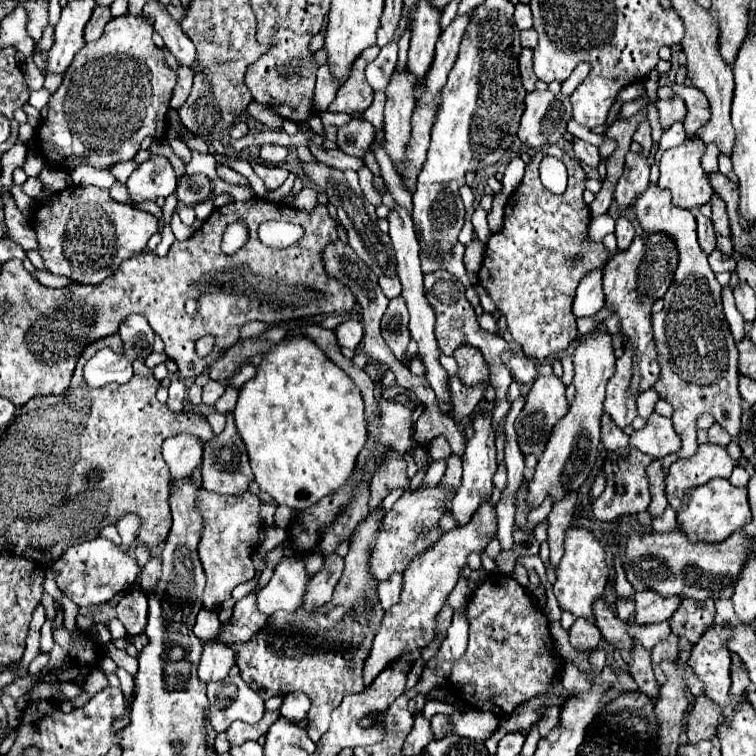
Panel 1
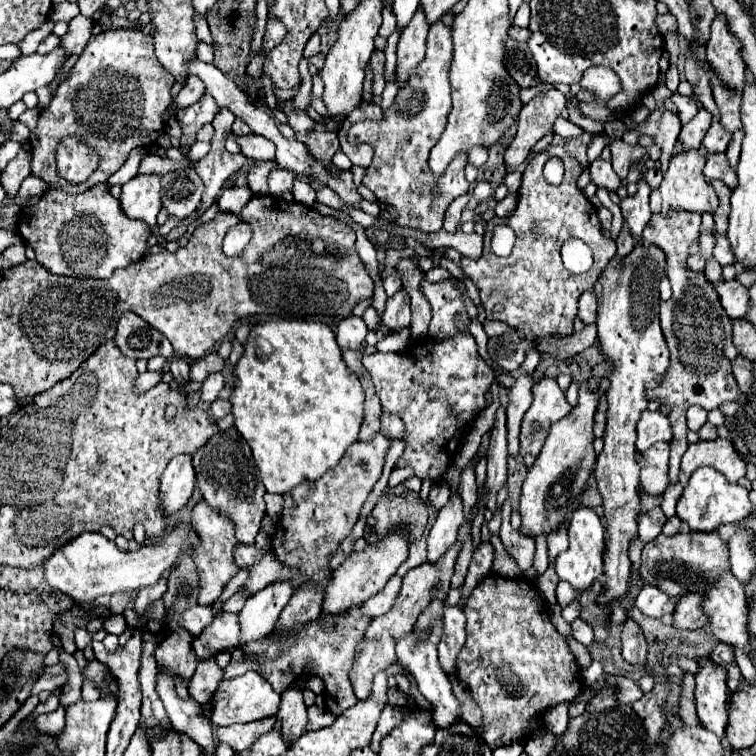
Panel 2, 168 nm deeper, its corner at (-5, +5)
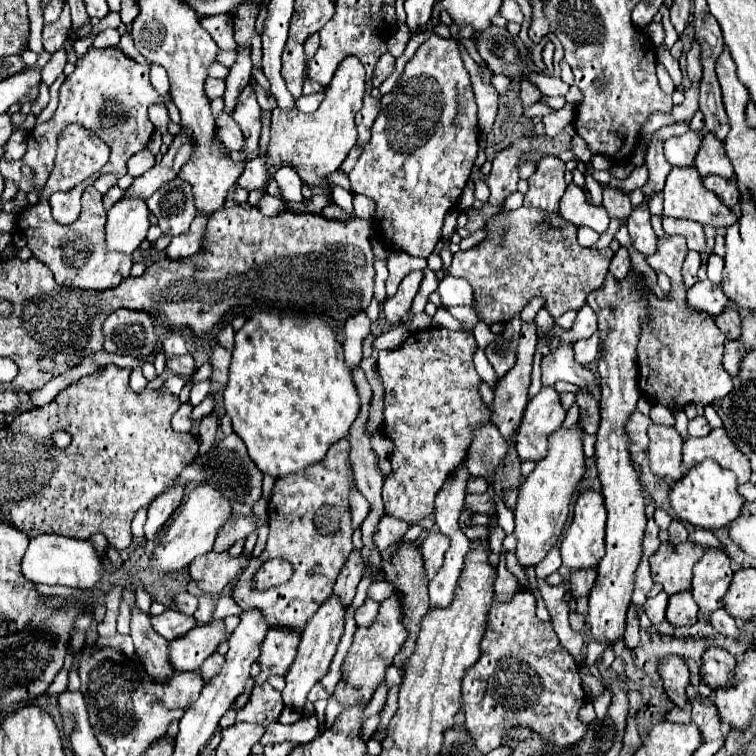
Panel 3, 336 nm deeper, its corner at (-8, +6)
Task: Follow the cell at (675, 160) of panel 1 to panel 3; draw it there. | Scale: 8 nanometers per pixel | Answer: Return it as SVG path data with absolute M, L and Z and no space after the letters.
M672 169L666 185L664 185L664 217L674 217L674 219L690 219L698 221L702 225L712 225L712 227L730 227L736 219L738 213L732 213L714 193L704 189L702 177L694 169Z

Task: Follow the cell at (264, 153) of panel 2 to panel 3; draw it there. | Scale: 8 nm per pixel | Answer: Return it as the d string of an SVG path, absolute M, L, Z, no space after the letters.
M222 113L216 119L216 133L222 139L224 147L228 151L242 151L244 149L244 137L242 131L238 129L238 125L232 121L232 117L226 117L226 113Z

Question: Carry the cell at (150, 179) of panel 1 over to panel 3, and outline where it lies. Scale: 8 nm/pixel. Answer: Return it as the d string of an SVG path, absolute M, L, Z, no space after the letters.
M124 197L108 211L108 249L134 253L150 229L150 209L140 197Z

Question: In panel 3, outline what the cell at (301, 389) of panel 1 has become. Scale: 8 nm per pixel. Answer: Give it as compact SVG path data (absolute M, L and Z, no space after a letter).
M256 313L246 321L246 325L240 331L236 331L234 339L236 339L236 345L234 345L234 351L232 351L230 381L224 389L224 411L232 419L234 433L240 435L240 439L246 443L248 455L252 457L252 461L258 465L258 469L264 475L270 475L274 479L282 479L290 473L298 473L298 471L322 461L326 457L330 445L348 437L350 425L354 423L354 419L358 417L358 411L360 411L360 397L358 397L358 391L356 391L356 385L354 385L354 379L352 379L352 371L344 361L342 345L336 341L332 327L318 317L282 317L282 315L276 315L276 313Z

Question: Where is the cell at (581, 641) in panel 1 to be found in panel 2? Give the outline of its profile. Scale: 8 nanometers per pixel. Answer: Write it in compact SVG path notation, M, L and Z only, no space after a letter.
M577 618L573 624L571 624L571 630L573 630L573 638L585 646L593 644L593 634L591 634L591 626L587 622L583 622L581 618Z

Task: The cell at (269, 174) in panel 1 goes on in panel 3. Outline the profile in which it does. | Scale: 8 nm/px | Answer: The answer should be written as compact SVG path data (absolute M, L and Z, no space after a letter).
M280 167L280 169L276 171L276 181L278 181L278 187L280 187L284 199L296 201L296 203L302 203L302 201L304 201L302 193L300 193L302 181L300 181L298 173L294 173L292 167Z

